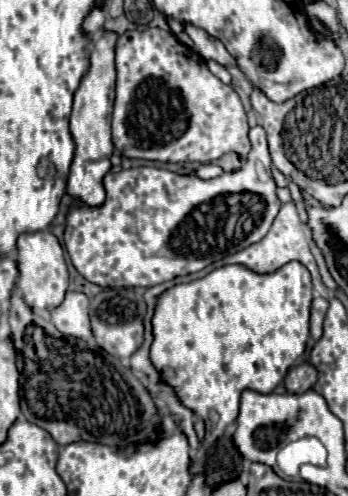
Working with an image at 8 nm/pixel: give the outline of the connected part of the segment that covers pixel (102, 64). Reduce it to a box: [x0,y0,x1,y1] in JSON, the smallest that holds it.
[68,32,116,208]

